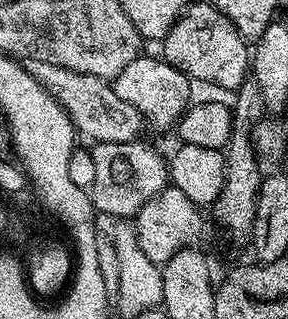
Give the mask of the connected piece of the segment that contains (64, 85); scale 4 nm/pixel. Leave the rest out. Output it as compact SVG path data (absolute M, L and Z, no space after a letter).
M27 61L25 65L29 75L49 91L53 99L69 115L76 134L80 138L88 137L88 142L101 143L129 143L140 136L145 129L143 116L125 99L119 98L114 84L103 81L97 75L81 75L79 71L69 71L67 67L57 67L57 63L41 63Z

